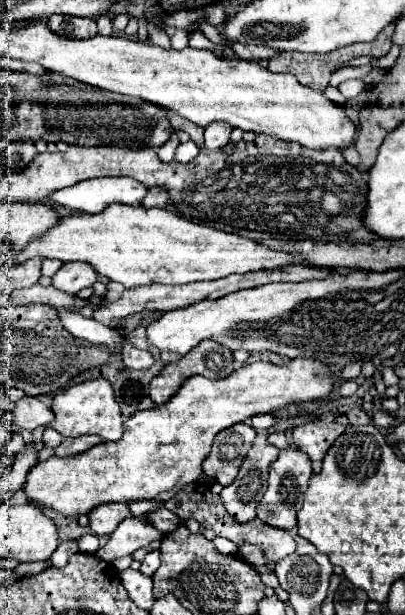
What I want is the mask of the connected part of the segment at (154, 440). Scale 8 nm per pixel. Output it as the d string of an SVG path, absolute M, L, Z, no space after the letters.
M293 359L285 365L273 365L273 363L251 363L243 365L241 369L233 371L225 379L211 381L207 377L191 377L165 405L149 411L137 411L131 415L123 425L123 437L117 443L101 443L93 449L71 455L71 457L49 457L45 461L39 461L35 467L29 469L27 481L25 481L25 495L31 503L43 505L55 513L75 517L75 515L87 515L91 509L105 505L105 503L133 503L133 501L167 501L173 495L177 495L179 489L183 489L189 483L199 481L201 477L201 463L211 451L213 437L239 421L247 421L249 417L257 413L271 413L281 409L287 403L299 403L299 401L313 401L323 399L333 389L333 369L327 365L321 365L313 359Z

